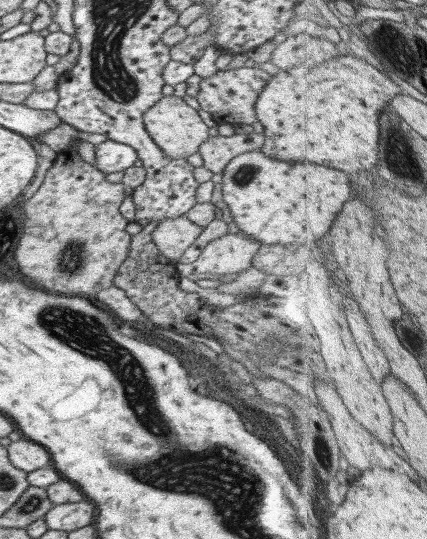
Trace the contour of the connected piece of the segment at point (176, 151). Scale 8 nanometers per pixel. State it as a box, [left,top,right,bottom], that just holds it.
[143,96,209,159]

